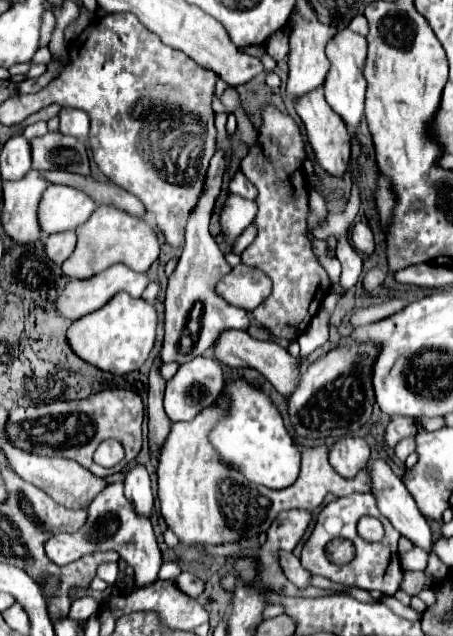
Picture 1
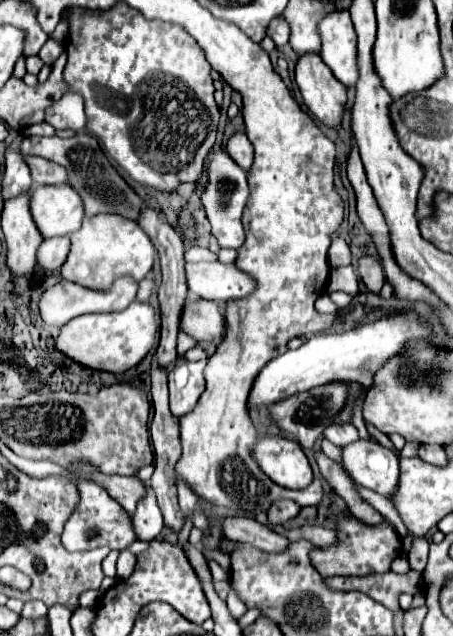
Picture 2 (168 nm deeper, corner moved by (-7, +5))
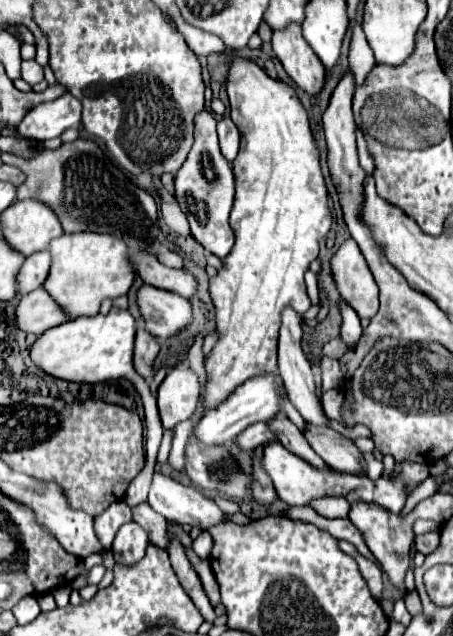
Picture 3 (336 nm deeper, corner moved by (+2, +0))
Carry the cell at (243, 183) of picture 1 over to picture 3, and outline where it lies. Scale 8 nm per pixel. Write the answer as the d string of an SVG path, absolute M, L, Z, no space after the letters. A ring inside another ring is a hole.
M222 116L218 120L218 138L220 138L220 148L222 148L224 158L232 162L240 148L240 132L236 124L230 120L230 116Z

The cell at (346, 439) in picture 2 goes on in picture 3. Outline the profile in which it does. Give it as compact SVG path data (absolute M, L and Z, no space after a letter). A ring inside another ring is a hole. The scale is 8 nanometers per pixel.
M284 308L280 340L278 340L278 366L280 366L282 382L288 390L288 396L292 400L292 404L298 408L298 412L302 414L304 420L308 420L312 424L326 424L324 412L320 408L320 398L314 390L316 384L314 384L314 376L312 376L312 366L304 356L300 340L302 340L302 318L300 318L300 314L296 314L296 310Z

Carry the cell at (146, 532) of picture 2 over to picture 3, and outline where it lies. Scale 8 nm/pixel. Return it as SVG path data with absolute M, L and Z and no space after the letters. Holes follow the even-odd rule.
M136 522L124 524L118 530L114 544L112 544L112 554L114 554L116 564L134 566L136 562L140 562L140 558L144 558L148 544L150 540L142 526L138 526Z

